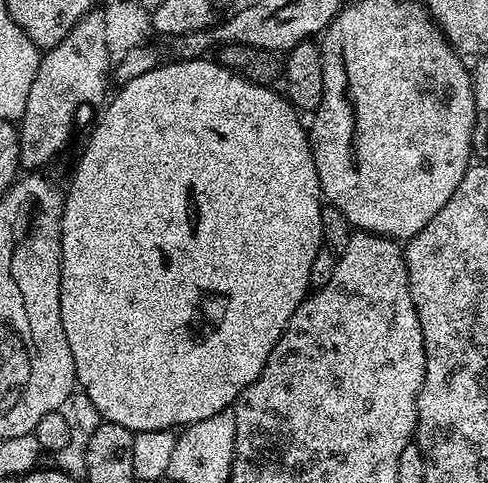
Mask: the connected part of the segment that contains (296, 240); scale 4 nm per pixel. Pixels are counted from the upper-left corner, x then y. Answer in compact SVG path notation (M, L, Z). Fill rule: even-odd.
M201 56L185 60L173 60L174 62L163 61L148 72L121 83L119 90L122 91L115 98L113 95L105 103L100 117L93 123L93 125L95 124L94 131L91 132L90 139L87 140L86 147L83 148L82 155L78 158L78 167L75 168L74 179L70 182L70 191L67 189L64 194L60 320L64 324L64 336L68 336L68 348L72 348L74 377L80 390L87 394L89 400L99 410L101 417L105 421L124 424L124 428L135 432L185 428L193 424L193 422L208 420L208 416L216 416L216 412L231 409L240 396L240 392L244 392L244 388L248 388L248 384L252 384L258 379L264 364L268 360L268 356L272 356L272 348L276 348L276 340L280 340L288 320L292 320L296 308L300 308L300 304L306 299L307 293L311 289L312 260L316 260L318 251L323 249L324 246L322 240L322 207L324 199L318 173L316 172L316 164L314 163L314 153L310 151L310 136L304 122L302 126L301 120L298 119L301 118L299 111L294 109L294 105L289 98L283 96L279 91L278 95L277 89L250 82L247 78L240 77L239 74L231 74L225 66L217 61L214 61L214 63L205 62L206 60L205 57Z

